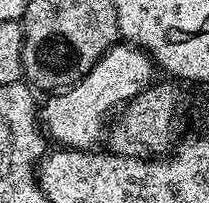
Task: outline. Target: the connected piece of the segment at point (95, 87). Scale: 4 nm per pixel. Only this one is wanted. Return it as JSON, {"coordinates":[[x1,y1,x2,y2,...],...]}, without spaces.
{"coordinates":[[114,44,97,61,95,68,91,68,91,72,83,76,83,80,79,80,68,90,46,97,49,99,46,100,45,106,43,102,39,110,44,133,50,139,53,137,58,147,92,151,96,147,93,145,102,141,114,111,124,107,154,81,153,70,155,71,154,63,146,51,128,44]]}

